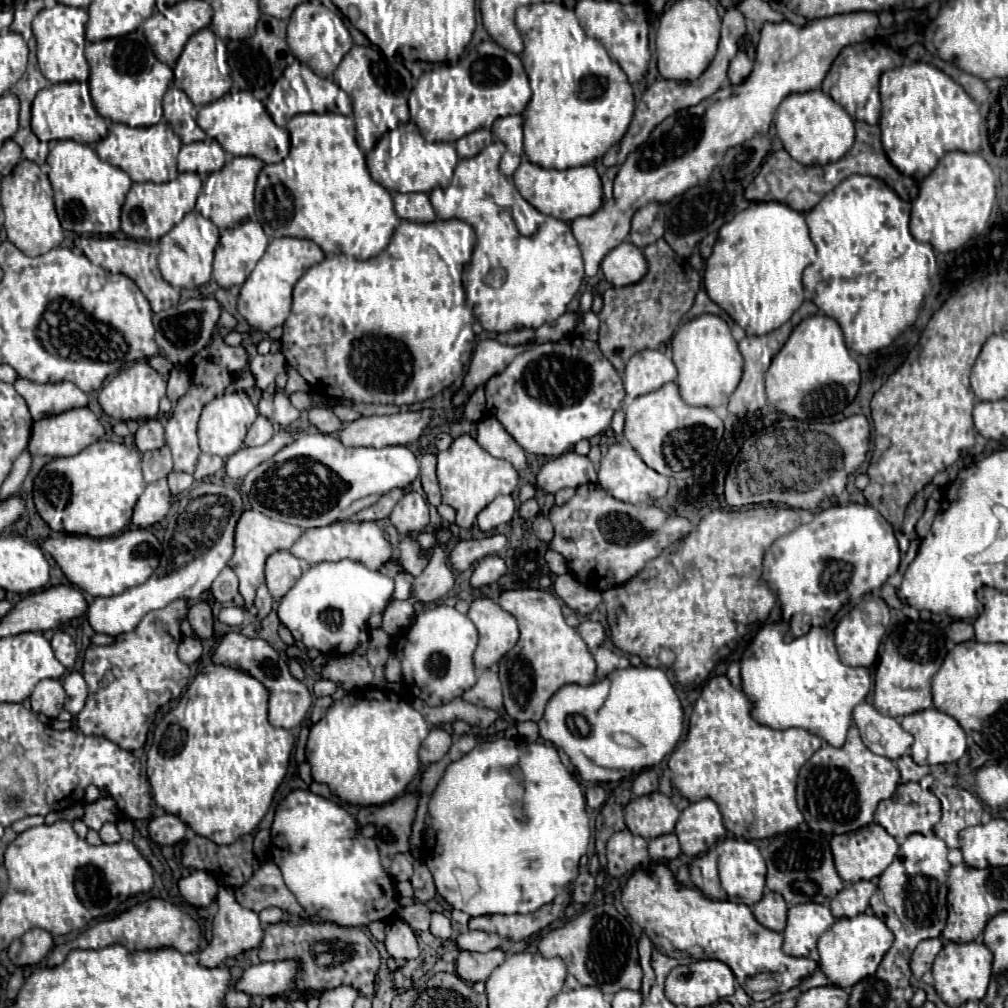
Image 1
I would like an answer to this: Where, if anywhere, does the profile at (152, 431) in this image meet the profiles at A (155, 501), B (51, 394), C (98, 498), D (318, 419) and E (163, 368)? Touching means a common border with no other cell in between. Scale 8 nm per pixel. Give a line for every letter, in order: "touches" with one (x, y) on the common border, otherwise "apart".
A: apart
B: apart
C: touches (136, 449)
D: apart
E: apart

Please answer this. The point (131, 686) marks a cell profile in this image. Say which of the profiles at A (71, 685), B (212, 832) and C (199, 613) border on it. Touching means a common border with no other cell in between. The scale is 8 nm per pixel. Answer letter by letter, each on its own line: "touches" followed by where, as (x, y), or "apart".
A: touches (87, 694)
B: touches (184, 689)
C: touches (187, 610)

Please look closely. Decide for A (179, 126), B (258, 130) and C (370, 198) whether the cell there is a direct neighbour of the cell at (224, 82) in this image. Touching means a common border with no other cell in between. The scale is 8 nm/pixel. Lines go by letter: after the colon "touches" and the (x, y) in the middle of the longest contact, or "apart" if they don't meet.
A: touches (185, 94)
B: touches (216, 99)
C: apart

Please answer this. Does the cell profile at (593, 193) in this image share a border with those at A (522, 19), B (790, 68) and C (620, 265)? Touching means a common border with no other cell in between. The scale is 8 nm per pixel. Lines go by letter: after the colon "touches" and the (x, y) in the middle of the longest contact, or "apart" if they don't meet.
A: touches (554, 168)
B: touches (587, 215)
C: apart

